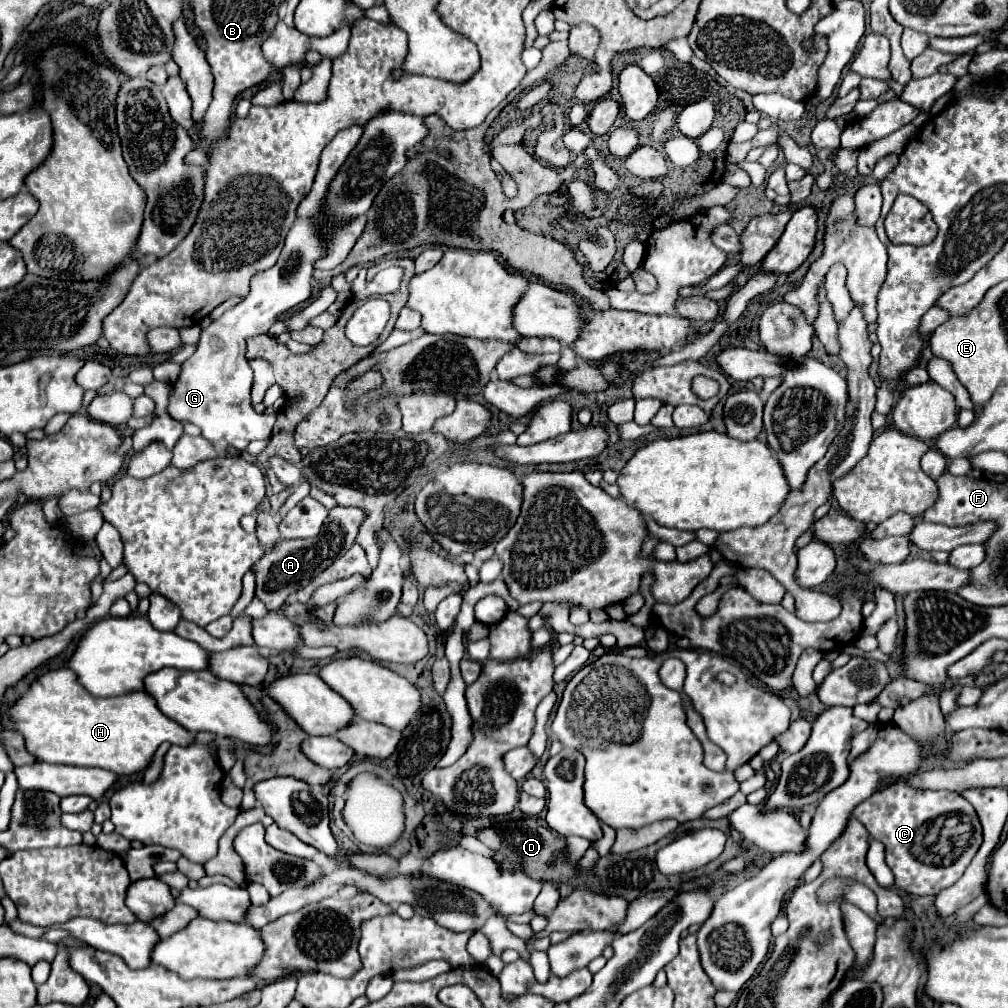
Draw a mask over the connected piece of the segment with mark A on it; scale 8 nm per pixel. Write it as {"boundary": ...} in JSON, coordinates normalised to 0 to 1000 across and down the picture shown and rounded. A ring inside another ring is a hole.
{"boundary":[[[333,502],[327,506],[317,530],[306,536],[276,536],[268,548],[264,548],[250,567],[254,571],[254,593],[264,599],[266,605],[274,605],[284,599],[284,593],[300,585],[315,567],[321,567],[337,550],[343,550],[351,540],[357,518],[361,516],[361,506]]]}

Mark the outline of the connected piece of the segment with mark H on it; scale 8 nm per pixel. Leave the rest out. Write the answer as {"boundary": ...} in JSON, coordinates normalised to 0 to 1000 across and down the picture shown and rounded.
{"boundary":[[[60,663],[42,669],[24,688],[14,702],[10,704],[12,714],[16,716],[18,726],[26,732],[26,742],[44,756],[50,758],[71,758],[71,760],[97,760],[103,764],[111,764],[119,770],[133,770],[141,768],[151,752],[153,746],[161,736],[169,736],[175,740],[190,740],[192,730],[171,716],[167,710],[159,706],[155,700],[155,694],[145,688],[145,687],[129,687],[121,690],[111,690],[111,692],[95,692],[75,677],[75,669],[71,669],[69,663]]]}

